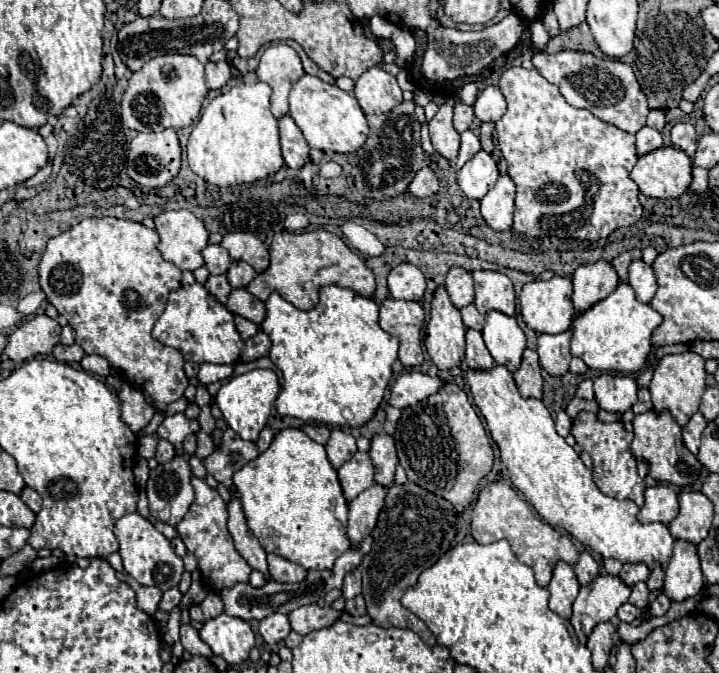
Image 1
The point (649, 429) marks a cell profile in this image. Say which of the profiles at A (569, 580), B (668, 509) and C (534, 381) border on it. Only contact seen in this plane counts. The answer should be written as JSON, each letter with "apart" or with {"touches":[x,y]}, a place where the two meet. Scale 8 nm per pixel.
{"A":"apart","B":{"touches":[669,485]},"C":"apart"}

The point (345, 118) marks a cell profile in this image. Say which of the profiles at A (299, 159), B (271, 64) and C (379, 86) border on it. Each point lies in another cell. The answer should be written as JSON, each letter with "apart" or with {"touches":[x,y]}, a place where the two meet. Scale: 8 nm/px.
{"A":{"touches":[300,129]},"B":{"touches":[290,91]},"C":{"touches":[358,103]}}

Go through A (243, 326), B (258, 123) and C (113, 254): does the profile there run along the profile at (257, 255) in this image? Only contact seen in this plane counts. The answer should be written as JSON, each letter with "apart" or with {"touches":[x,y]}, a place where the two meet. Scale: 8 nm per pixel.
{"A":"apart","B":"apart","C":"apart"}

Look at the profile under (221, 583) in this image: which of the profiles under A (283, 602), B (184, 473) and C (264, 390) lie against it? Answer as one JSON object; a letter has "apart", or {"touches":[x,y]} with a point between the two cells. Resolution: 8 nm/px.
{"A":{"touches":[233,586]},"B":{"touches":[190,503]},"C":"apart"}

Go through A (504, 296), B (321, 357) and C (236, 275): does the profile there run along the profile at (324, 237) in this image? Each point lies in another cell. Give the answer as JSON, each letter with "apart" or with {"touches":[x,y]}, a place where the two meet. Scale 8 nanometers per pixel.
{"A":"apart","B":{"touches":[319,296]},"C":{"touches":[250,282]}}

